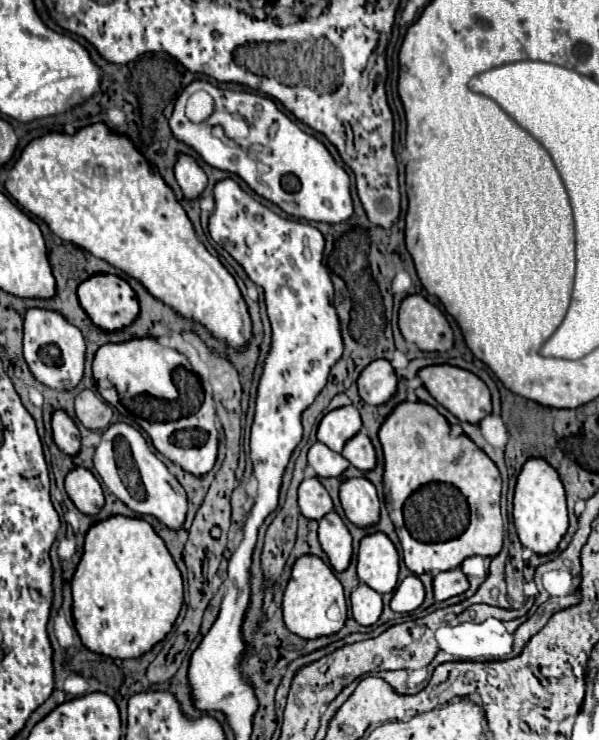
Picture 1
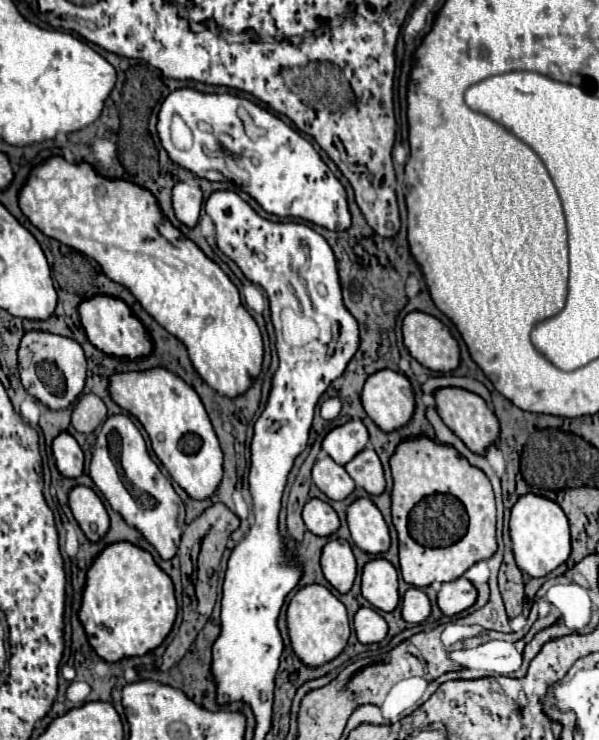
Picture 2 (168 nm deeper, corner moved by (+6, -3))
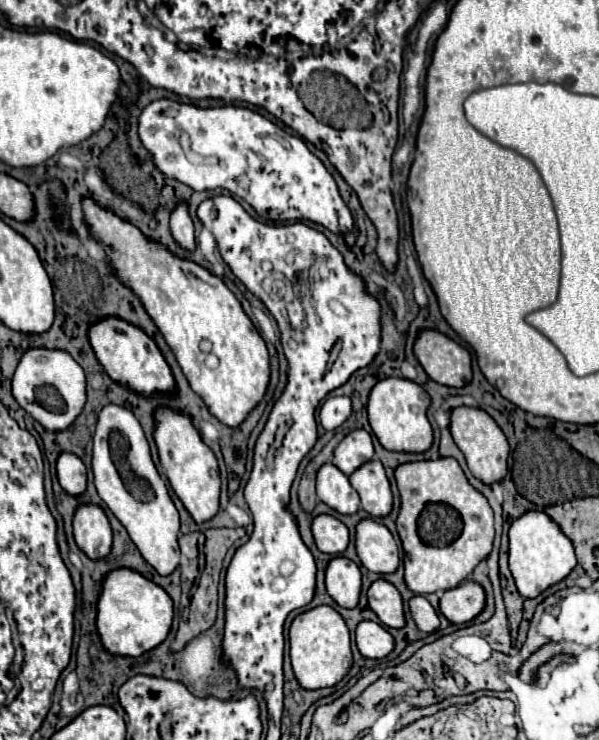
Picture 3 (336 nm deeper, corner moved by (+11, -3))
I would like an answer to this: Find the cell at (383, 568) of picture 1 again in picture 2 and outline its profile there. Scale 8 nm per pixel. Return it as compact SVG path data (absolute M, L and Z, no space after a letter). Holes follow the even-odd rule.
M376 558L364 566L362 596L382 612L394 612L398 606L398 572L386 558Z

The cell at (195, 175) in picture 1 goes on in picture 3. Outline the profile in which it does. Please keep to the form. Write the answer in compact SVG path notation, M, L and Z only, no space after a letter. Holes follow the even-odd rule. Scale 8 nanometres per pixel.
M181 200L173 212L171 212L171 234L173 238L185 248L193 250L195 248L195 234L193 234L193 220L189 216L189 206L185 200Z

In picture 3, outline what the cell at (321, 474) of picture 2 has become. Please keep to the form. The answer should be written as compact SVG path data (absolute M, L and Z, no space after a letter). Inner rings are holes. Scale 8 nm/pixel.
M323 464L317 472L317 496L329 508L341 514L353 514L359 508L359 496L347 476L333 464Z

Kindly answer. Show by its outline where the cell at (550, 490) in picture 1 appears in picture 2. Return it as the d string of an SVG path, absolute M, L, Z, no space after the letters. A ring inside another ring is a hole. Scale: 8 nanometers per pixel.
M526 494L514 504L510 518L510 536L512 536L516 566L530 578L542 578L550 574L558 566L566 564L572 554L568 518L558 504L554 504L544 496Z

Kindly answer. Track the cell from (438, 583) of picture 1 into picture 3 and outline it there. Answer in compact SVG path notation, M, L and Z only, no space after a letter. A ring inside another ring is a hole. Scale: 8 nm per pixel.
M461 582L459 586L445 590L439 608L443 616L453 624L465 624L475 618L485 606L485 592L477 582Z

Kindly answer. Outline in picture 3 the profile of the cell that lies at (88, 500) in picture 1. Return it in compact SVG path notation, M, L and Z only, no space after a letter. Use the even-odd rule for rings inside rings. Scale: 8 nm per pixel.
M79 504L73 516L73 536L91 560L107 556L111 550L111 526L103 508L97 504Z

